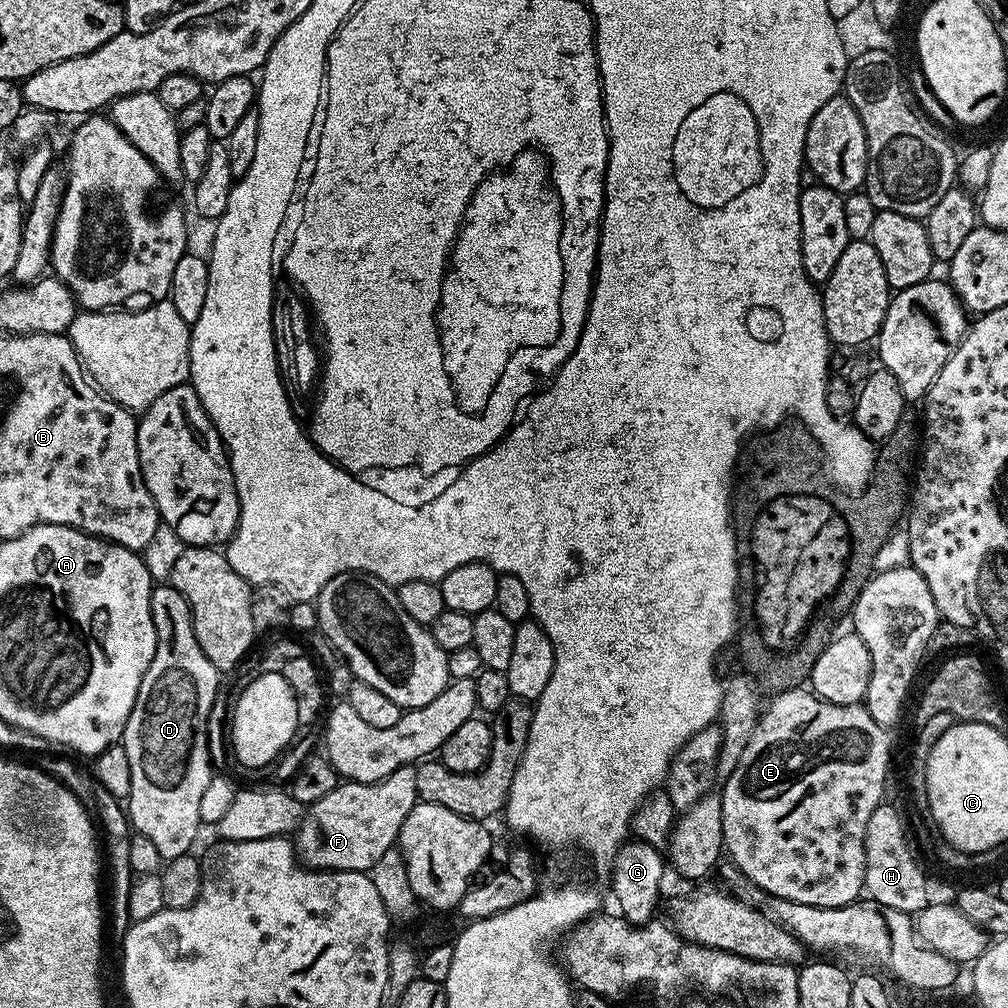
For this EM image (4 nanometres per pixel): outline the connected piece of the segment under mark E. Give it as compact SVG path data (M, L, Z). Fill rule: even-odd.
M848 630L845 636L837 635L828 641L828 645L822 650L822 654L814 662L810 685L820 696L812 692L804 692L803 687L790 688L787 692L778 692L771 697L772 705L763 709L758 726L754 730L754 738L746 745L746 751L742 758L738 758L738 766L734 766L734 774L730 774L723 781L724 792L719 793L722 806L722 834L724 835L724 848L732 855L734 863L740 867L740 872L759 891L777 896L783 900L789 900L795 904L806 906L818 906L819 908L837 908L853 904L861 899L864 892L864 879L866 878L866 822L870 822L870 814L885 799L884 783L888 780L888 767L892 764L892 740L889 729L883 728L869 714L867 707L861 701L867 697L870 686L870 650L866 648L866 642L857 636L855 631Z

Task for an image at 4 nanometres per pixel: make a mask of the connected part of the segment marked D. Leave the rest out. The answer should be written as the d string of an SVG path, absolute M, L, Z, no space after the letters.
M164 582L161 588L160 585L153 587L150 610L152 611L154 628L156 630L156 649L154 650L154 658L142 678L142 686L138 686L138 698L134 702L134 710L130 710L130 718L126 722L122 737L126 755L130 758L130 782L132 786L132 790L126 801L126 816L130 824L132 820L133 826L136 827L135 831L141 836L150 838L150 842L154 842L154 846L158 846L158 850L163 854L165 861L170 861L179 856L189 855L193 851L192 843L195 842L196 835L202 831L198 806L202 802L202 793L205 792L206 786L210 786L214 775L212 756L208 753L208 719L211 718L212 707L216 704L216 691L220 688L222 676L221 673L216 671L216 668L210 662L210 658L206 658L206 654L202 654L202 646L198 646L198 638L194 638L194 626L192 625L190 606L179 590L172 587L171 583L168 582Z

